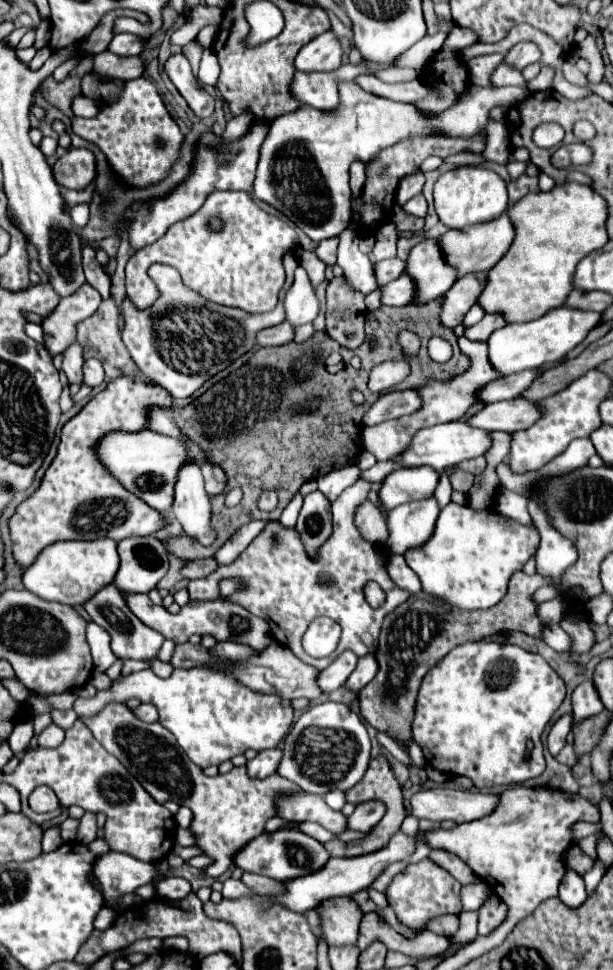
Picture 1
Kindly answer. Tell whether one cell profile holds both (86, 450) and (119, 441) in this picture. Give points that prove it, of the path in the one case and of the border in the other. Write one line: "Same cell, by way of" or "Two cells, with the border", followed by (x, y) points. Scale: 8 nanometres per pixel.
Two cells, with the border (149, 429), (139, 432), (119, 431), (111, 433), (96, 448), (97, 455), (103, 460), (104, 466), (124, 485), (124, 488), (135, 494)

